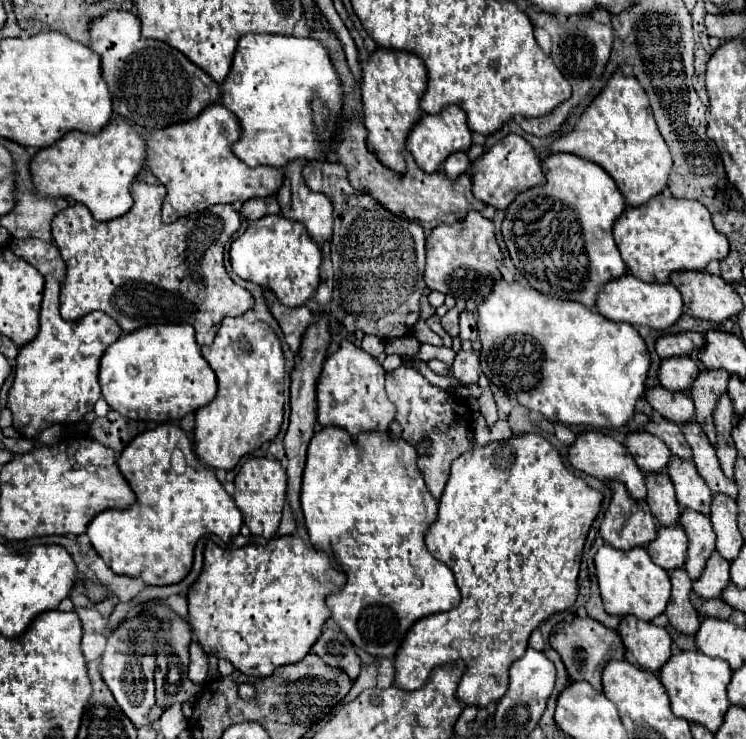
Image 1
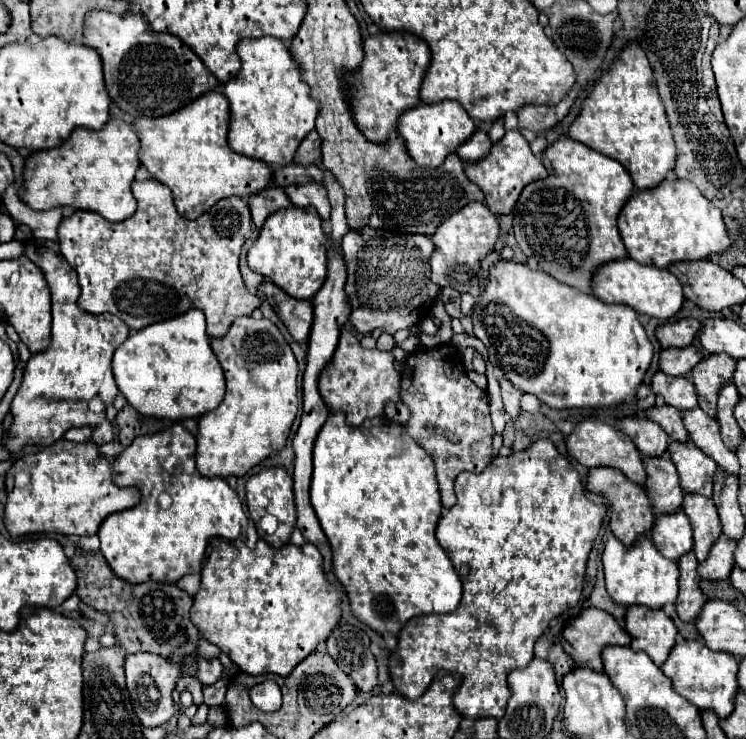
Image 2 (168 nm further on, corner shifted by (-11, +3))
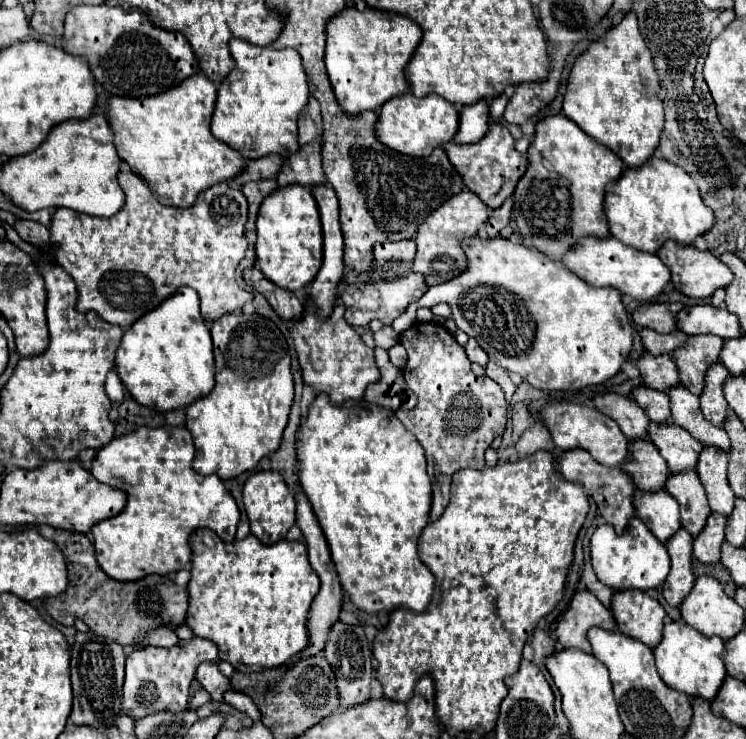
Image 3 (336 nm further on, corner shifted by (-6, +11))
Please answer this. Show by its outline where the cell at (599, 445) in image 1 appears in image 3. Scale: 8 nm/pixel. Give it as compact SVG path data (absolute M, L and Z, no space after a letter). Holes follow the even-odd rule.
M550 403L540 411L540 417L550 431L554 445L560 447L562 451L570 451L576 447L586 449L598 463L608 467L622 467L622 463L628 459L628 439L622 435L618 423L602 415L594 407L578 403Z

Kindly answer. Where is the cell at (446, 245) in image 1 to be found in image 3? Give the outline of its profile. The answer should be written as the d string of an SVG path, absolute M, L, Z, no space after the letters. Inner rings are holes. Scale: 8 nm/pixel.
M464 189L462 193L458 193L456 197L446 201L442 207L438 207L436 213L430 215L420 225L418 235L416 235L418 251L416 251L412 269L416 273L422 273L426 277L428 285L440 285L440 283L446 283L446 281L458 277L460 273L464 273L468 269L468 261L466 261L464 251L460 249L460 241L474 237L478 233L478 227L486 221L488 221L488 207L480 201L478 195Z

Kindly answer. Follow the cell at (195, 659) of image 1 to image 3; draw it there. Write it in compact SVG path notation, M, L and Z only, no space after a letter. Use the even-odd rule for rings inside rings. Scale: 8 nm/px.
M216 661L200 663L196 669L196 681L210 693L212 701L222 701L222 693L230 689L230 681L220 673Z

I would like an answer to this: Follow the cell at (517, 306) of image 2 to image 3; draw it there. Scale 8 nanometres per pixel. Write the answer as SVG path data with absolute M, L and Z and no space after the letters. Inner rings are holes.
M470 237L462 243L462 249L470 261L466 273L454 277L454 281L430 287L424 293L426 307L442 301L448 303L458 329L474 337L500 367L518 373L532 387L546 391L580 391L620 373L622 363L628 361L632 351L632 321L616 289L590 287L570 269L550 261L544 253L528 249L522 243L512 243L510 239L496 237L482 241Z

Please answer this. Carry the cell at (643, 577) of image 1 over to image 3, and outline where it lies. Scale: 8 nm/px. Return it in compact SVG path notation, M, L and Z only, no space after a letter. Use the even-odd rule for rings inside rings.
M634 517L634 521L630 521L628 527L636 527L636 537L632 533L616 535L610 525L600 525L594 531L590 539L590 555L596 577L614 591L648 591L662 587L670 571L670 557L666 547L650 533L650 529L646 529L646 525L642 525L642 521L638 521L638 517Z

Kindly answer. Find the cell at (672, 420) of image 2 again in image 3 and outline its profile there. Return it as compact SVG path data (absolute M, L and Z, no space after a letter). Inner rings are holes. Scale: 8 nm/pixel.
M636 387L632 391L632 397L646 411L650 421L660 423L660 425L670 421L670 399L668 399L668 393L656 391L656 389L650 389L650 387Z

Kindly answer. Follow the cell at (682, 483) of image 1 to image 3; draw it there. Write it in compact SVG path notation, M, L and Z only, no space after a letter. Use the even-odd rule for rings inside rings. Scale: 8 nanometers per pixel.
M654 425L648 429L650 441L658 447L660 455L666 459L670 473L680 473L686 469L696 469L698 455L704 449L698 439L694 439L686 429L676 425Z

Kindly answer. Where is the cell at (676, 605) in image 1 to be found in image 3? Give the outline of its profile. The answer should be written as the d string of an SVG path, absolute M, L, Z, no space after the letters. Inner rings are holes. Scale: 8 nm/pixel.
M680 529L668 543L666 549L672 559L670 577L666 579L664 599L670 607L680 607L680 603L686 599L686 595L692 591L694 575L692 575L692 543L694 539L686 529Z

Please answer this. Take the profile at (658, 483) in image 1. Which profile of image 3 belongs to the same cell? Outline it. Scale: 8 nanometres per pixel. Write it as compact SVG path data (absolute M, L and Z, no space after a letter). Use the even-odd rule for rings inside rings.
M648 439L630 443L630 461L622 465L622 469L632 477L640 491L660 491L670 477L666 461Z

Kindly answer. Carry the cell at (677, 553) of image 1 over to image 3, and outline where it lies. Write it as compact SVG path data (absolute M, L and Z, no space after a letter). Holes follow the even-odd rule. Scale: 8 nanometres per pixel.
M636 489L634 507L636 507L636 517L662 543L666 543L682 527L680 525L678 503L664 489L662 491L654 491L654 493L644 493L644 491Z

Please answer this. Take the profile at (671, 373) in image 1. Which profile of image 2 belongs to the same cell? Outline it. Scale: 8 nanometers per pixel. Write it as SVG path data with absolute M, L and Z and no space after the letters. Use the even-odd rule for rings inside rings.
M687 345L683 349L663 349L659 357L659 367L665 375L683 377L689 375L691 369L703 359L703 353L695 345Z

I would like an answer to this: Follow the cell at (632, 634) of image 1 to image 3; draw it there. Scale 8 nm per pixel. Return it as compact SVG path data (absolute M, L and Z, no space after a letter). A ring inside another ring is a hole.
M614 593L612 613L620 633L654 649L662 641L664 607L646 593Z

